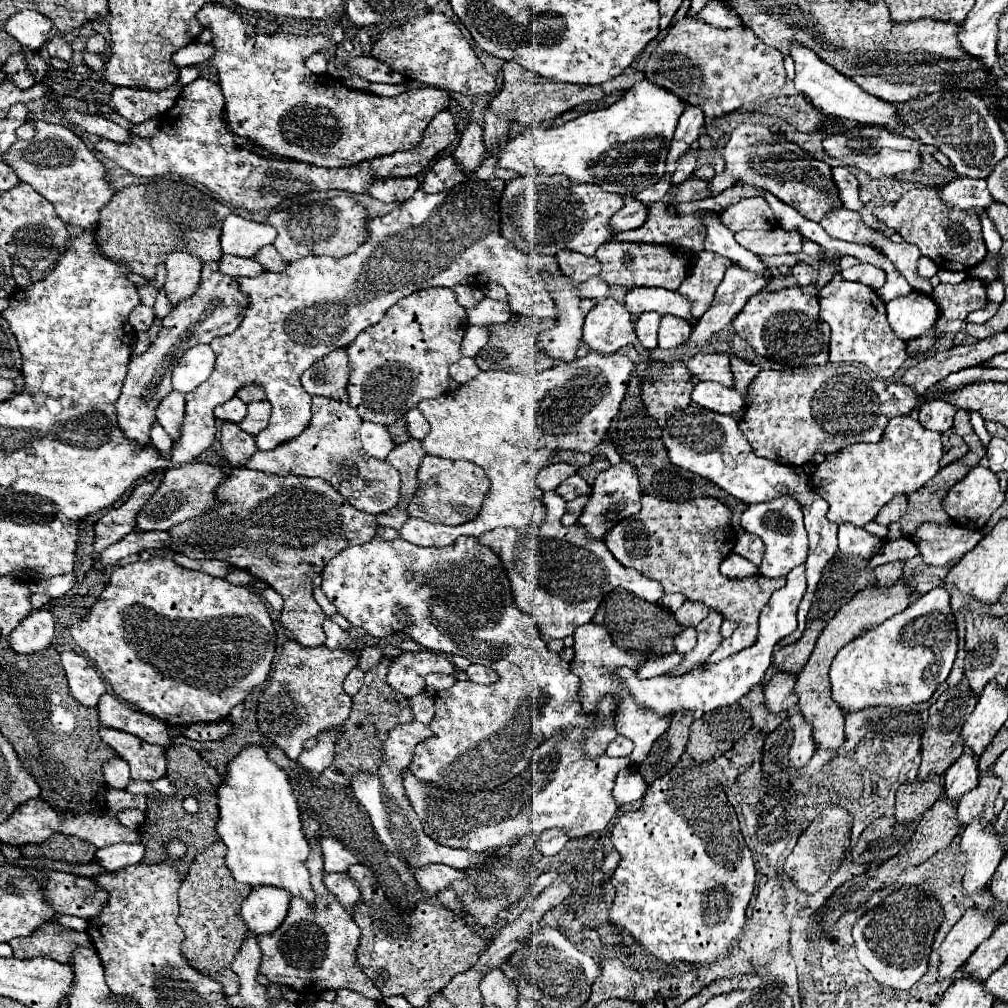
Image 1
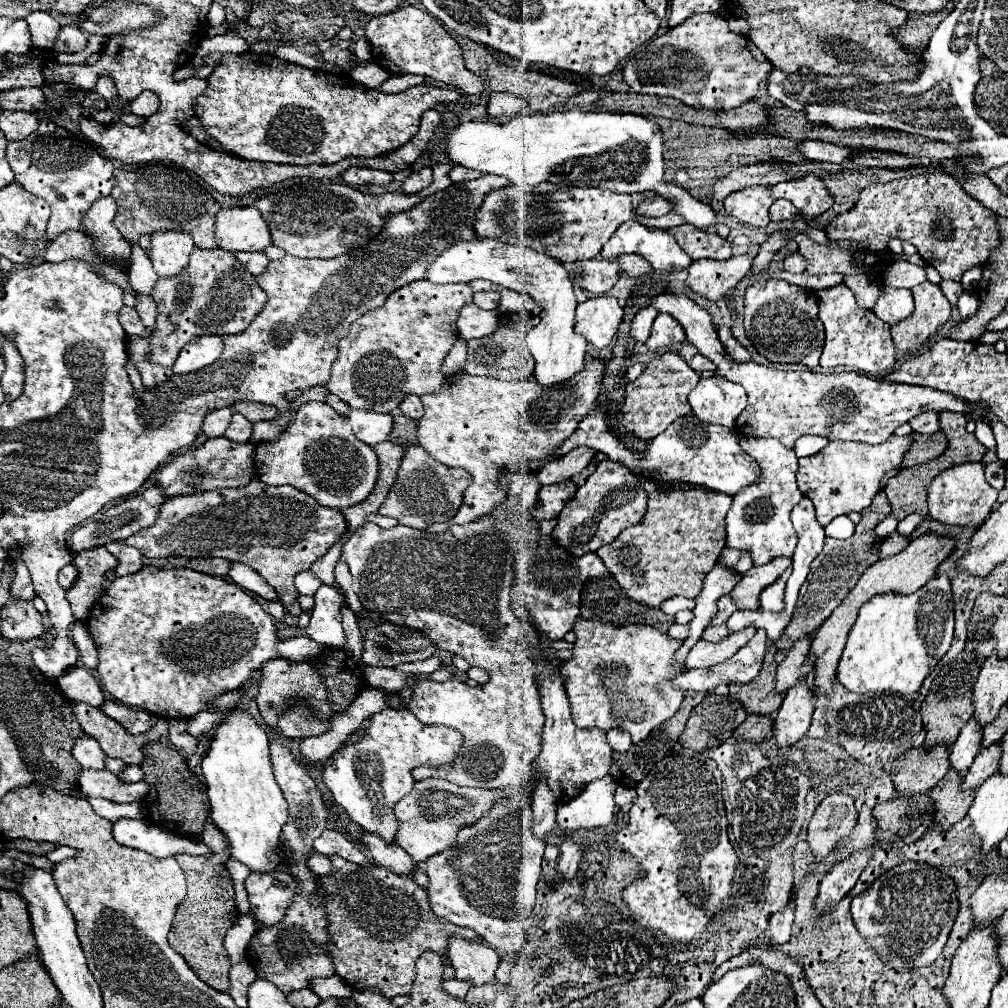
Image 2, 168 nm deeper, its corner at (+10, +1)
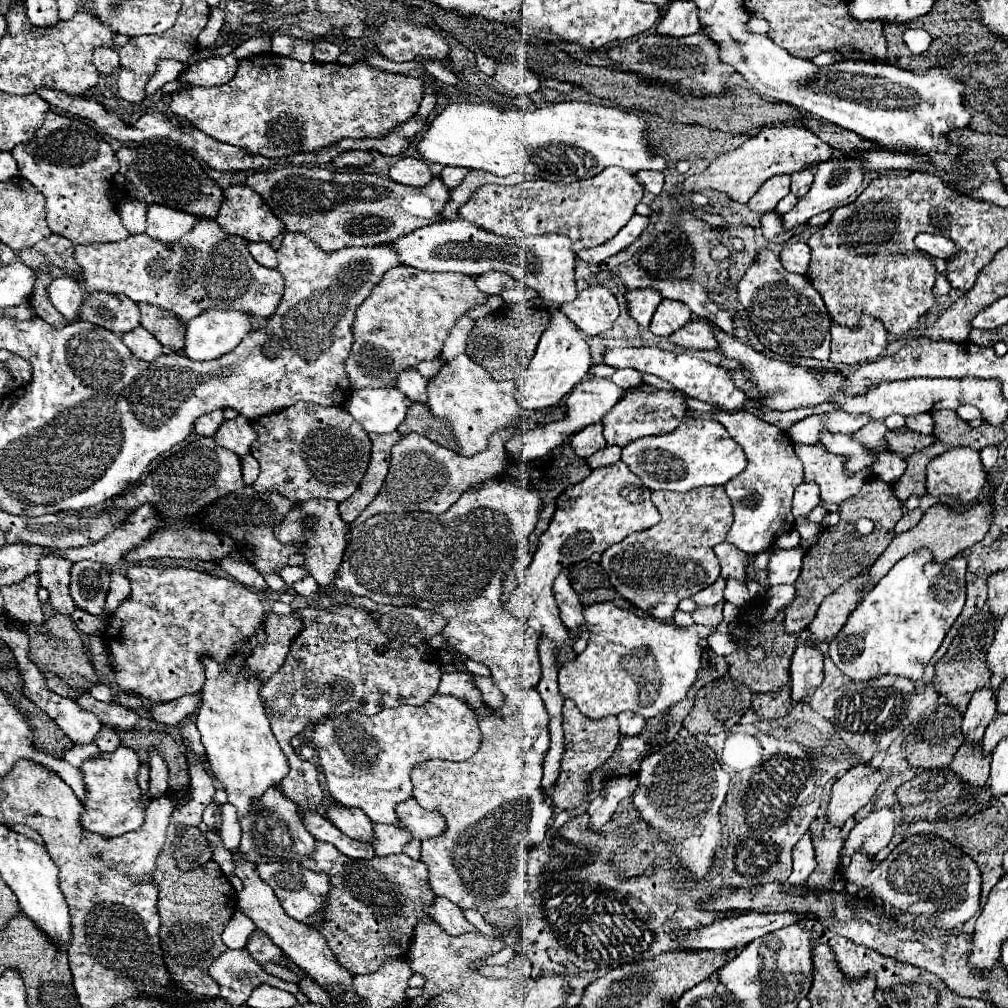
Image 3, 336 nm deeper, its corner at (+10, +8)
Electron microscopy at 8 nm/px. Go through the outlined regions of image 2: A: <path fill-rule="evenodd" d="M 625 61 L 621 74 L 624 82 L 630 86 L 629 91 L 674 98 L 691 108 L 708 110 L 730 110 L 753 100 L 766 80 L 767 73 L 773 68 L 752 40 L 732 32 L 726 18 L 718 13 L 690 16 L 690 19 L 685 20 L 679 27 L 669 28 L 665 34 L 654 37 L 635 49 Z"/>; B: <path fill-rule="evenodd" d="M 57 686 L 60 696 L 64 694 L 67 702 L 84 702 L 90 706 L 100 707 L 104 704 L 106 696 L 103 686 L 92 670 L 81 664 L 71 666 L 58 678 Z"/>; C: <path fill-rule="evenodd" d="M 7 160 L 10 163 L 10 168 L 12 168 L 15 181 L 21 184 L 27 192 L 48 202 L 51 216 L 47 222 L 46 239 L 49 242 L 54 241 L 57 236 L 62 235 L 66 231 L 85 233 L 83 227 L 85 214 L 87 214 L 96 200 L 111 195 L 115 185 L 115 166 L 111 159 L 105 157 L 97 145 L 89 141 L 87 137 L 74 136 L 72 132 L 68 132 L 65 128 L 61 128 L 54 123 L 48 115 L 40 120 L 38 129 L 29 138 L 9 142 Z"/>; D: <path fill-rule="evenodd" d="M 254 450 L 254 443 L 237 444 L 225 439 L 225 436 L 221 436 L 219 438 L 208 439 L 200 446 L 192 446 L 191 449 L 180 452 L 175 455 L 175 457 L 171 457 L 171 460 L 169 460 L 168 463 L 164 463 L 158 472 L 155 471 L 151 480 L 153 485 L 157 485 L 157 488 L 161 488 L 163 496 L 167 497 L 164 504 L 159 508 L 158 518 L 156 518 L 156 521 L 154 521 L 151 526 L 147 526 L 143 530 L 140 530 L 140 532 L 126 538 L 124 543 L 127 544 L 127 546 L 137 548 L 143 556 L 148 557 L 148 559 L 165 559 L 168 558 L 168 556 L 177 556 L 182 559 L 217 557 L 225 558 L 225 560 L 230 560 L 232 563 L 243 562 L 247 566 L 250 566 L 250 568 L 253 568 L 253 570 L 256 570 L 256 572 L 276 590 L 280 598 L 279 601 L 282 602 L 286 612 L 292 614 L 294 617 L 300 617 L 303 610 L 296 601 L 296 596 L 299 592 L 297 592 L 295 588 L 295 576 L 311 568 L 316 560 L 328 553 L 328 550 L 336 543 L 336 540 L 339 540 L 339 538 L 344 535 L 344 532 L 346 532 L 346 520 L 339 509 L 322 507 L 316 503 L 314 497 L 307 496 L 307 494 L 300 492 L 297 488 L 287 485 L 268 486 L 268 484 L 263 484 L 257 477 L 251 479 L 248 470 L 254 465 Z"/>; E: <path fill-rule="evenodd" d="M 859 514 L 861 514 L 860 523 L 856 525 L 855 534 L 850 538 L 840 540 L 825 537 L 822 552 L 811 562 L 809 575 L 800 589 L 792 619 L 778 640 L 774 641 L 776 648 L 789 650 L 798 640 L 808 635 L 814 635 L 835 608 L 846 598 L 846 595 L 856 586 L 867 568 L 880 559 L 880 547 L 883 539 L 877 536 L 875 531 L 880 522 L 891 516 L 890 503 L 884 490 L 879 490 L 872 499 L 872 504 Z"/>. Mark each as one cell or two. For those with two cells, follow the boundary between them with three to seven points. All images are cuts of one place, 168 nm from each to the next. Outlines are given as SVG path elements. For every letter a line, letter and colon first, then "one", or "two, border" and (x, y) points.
A: one
B: one
C: one
D: two, border (251, 479), (245, 486), (225, 487), (178, 495), (167, 499)
E: one

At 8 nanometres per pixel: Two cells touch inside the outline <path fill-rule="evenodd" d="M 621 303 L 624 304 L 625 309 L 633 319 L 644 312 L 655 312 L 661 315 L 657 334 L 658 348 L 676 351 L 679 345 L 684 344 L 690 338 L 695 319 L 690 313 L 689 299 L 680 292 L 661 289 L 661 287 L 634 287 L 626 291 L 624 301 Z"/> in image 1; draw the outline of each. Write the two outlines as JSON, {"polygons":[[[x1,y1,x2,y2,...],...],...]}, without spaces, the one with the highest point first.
{"polygons":[[[634,287,624,295,625,309,633,319,644,312,655,312,661,316,674,315,695,324,690,313,690,301,677,291,661,289,661,287]],[[674,315,661,316,657,334,658,348,676,351,679,345,690,338,692,326,689,321]]]}

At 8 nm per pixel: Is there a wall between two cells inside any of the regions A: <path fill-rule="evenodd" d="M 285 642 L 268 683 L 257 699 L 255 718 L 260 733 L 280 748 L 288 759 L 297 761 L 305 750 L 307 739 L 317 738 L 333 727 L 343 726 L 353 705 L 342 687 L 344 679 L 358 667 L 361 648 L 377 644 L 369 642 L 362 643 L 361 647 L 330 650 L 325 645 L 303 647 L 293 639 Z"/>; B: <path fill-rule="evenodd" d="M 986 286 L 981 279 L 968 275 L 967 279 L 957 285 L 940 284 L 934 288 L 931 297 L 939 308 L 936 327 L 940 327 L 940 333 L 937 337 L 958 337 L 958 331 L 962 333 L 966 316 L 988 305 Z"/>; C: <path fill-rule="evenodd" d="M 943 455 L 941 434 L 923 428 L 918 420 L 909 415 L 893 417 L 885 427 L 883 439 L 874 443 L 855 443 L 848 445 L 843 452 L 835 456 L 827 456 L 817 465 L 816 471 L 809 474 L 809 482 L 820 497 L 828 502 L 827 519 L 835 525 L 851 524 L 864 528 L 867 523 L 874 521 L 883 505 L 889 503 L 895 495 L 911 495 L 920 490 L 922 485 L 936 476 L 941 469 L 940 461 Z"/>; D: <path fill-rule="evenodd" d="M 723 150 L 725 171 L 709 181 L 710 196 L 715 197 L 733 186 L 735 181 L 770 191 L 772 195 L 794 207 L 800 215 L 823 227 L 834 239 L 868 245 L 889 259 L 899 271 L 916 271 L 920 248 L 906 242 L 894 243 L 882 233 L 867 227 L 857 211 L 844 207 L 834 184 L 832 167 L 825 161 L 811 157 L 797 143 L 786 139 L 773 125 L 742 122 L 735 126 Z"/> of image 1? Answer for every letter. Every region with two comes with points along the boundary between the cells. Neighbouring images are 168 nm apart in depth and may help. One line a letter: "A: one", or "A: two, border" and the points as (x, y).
A: one
B: one
C: one
D: one

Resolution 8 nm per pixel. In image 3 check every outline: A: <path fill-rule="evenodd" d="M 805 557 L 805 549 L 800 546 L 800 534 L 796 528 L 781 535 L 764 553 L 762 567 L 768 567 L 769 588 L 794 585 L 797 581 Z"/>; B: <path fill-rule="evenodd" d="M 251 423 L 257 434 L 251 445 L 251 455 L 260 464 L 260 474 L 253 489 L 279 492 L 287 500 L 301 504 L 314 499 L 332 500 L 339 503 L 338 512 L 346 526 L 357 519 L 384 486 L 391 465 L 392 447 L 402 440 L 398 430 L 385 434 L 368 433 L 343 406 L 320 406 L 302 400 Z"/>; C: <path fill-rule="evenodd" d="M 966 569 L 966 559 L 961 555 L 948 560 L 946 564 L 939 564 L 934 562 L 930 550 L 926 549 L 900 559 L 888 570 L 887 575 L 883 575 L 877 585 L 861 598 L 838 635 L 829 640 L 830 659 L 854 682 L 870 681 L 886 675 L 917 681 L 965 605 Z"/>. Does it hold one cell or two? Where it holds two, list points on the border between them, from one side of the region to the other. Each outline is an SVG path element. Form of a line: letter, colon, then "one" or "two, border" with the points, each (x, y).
A: two, border (799, 546), (789, 549), (778, 548), (769, 557), (768, 566)
B: two, border (369, 433), (370, 456), (367, 469), (351, 495), (339, 503)
C: one

